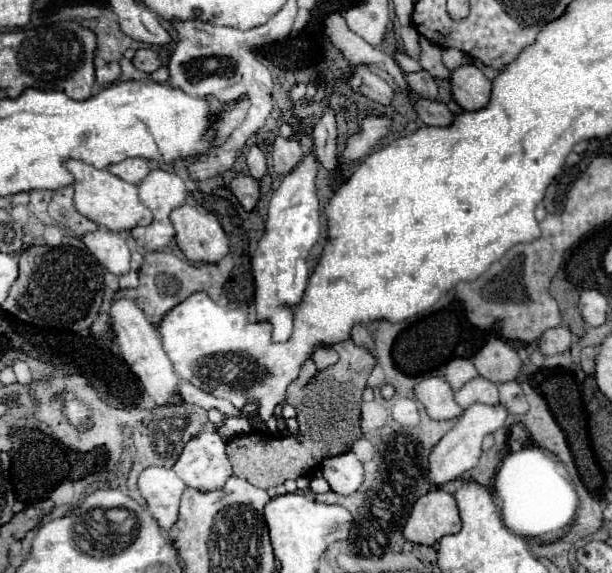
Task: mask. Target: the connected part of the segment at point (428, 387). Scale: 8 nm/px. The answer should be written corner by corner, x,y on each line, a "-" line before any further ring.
422,378
414,390
416,398
424,404
428,416
434,420
450,420
464,412
456,404
454,392
444,378

